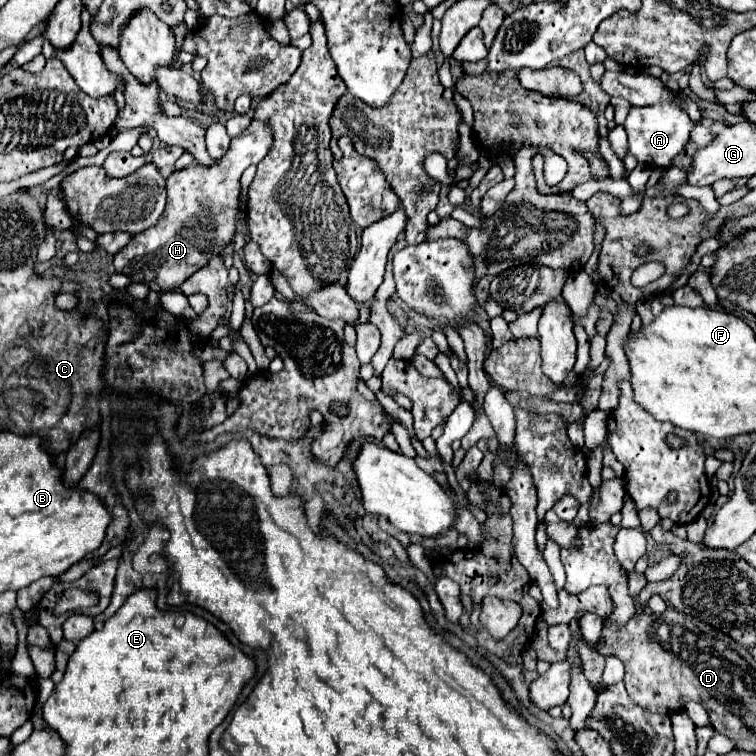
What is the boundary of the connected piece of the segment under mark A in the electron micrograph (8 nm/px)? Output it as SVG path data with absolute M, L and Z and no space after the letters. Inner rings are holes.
M655 104L643 108L631 108L625 120L625 130L629 136L627 154L633 154L639 162L651 168L671 168L673 158L681 154L689 142L691 130L697 124L687 116L685 110L669 106L669 104Z

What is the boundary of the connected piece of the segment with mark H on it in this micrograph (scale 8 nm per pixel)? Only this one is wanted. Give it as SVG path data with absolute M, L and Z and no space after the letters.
M253 120L249 128L245 128L239 136L231 140L229 150L225 152L223 158L215 160L211 166L203 164L193 164L183 170L175 170L167 178L167 206L165 212L161 214L159 222L139 234L133 236L133 240L113 258L115 272L125 274L131 278L131 282L155 282L161 290L177 290L189 276L193 276L199 268L209 264L209 260L215 254L221 254L233 240L235 236L235 222L239 214L239 178L249 168L251 164L257 164L265 158L267 150L271 148L271 130L267 124Z

